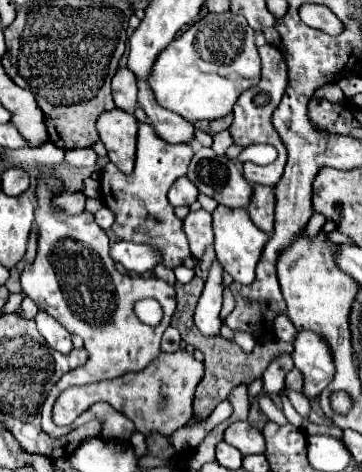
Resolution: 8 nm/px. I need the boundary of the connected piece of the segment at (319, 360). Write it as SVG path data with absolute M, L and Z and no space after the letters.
M298 331L292 357L304 375L304 395L308 399L318 397L334 379L334 357L330 345L314 331Z

